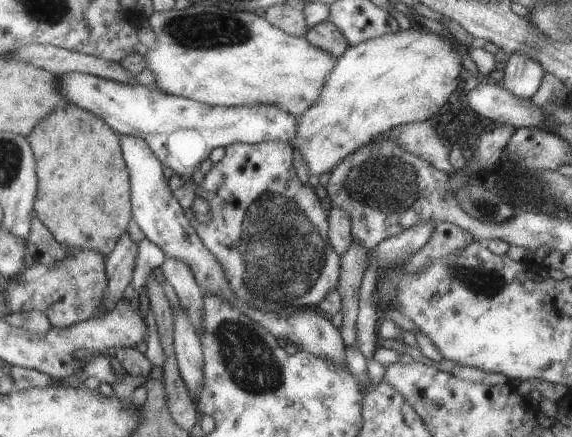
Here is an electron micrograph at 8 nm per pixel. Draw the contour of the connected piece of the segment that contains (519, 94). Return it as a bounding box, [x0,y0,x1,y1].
[498,52,544,100]

